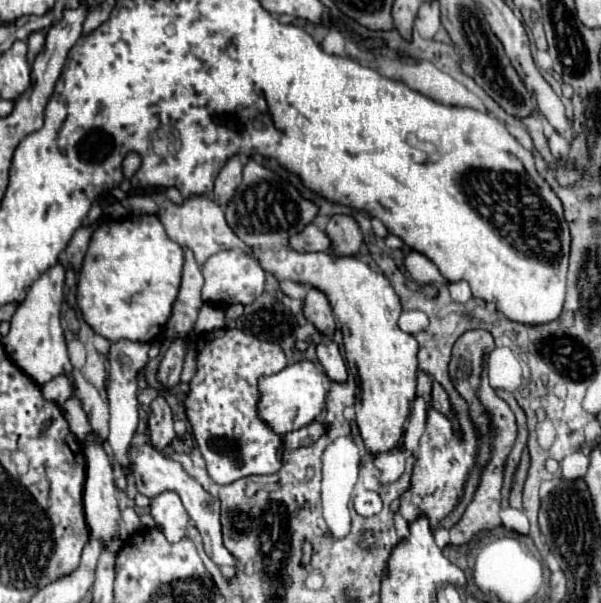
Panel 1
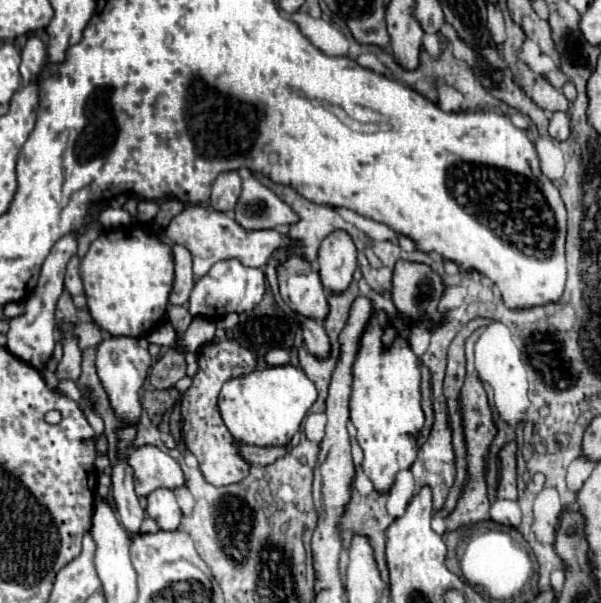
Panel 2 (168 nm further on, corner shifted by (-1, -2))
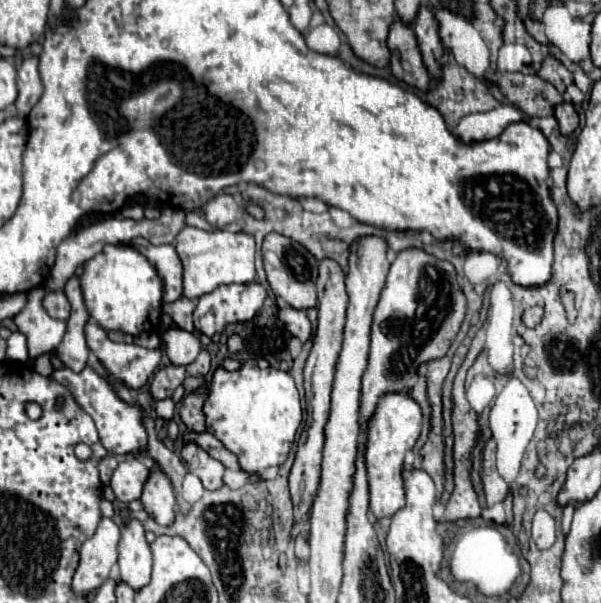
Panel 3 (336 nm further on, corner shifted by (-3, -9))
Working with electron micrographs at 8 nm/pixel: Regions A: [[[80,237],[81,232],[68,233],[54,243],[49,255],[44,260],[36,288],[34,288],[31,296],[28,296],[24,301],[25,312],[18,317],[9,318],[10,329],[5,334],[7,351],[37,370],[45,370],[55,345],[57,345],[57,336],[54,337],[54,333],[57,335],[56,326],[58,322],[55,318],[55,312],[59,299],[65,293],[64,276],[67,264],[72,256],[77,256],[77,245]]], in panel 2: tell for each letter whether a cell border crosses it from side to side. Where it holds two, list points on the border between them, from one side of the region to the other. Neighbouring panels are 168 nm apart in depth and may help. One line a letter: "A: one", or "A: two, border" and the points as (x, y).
A: one

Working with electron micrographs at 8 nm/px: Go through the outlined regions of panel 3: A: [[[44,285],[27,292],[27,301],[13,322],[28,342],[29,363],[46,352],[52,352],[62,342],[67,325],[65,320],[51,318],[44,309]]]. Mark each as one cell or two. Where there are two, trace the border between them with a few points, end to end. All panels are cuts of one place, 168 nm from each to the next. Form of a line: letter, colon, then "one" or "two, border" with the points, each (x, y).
A: one

